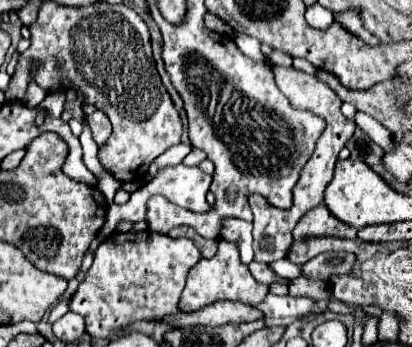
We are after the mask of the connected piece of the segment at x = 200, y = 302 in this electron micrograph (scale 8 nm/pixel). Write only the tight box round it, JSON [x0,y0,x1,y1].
[180,241,268,313]

